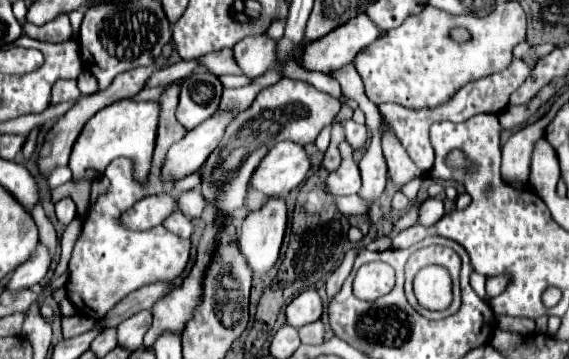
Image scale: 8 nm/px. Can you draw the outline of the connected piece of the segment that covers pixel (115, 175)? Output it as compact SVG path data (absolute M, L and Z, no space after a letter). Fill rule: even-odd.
M175 84L171 88L167 88L167 92L163 92L159 98L161 118L159 118L153 166L151 166L147 186L135 184L135 180L131 178L129 160L125 160L125 158L113 160L105 170L105 176L109 178L111 184L109 184L107 192L103 192L97 198L97 202L89 208L89 214L83 222L81 236L73 248L73 256L69 262L71 274L65 284L67 298L71 300L77 314L81 314L81 316L91 316L91 318L101 320L127 294L139 290L145 284L157 282L157 280L173 280L187 266L189 246L191 246L189 240L177 238L173 232L169 232L163 226L155 226L151 230L139 232L139 230L127 230L121 224L121 214L127 212L135 202L139 202L145 196L171 192L175 186L175 180L165 180L161 170L163 170L163 162L165 162L165 156L167 156L167 150L171 148L171 144L179 142L187 134L187 130L175 118L177 100L179 100L179 88Z

